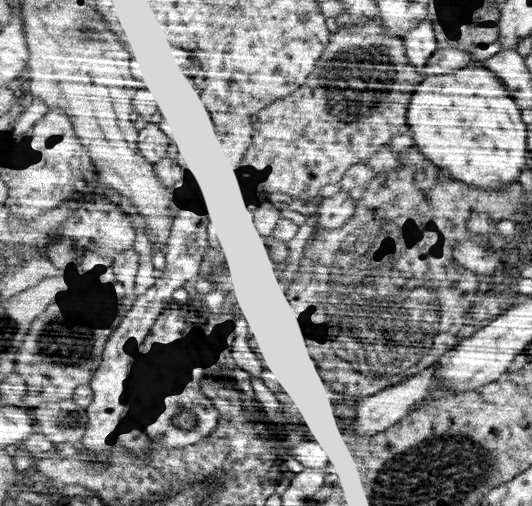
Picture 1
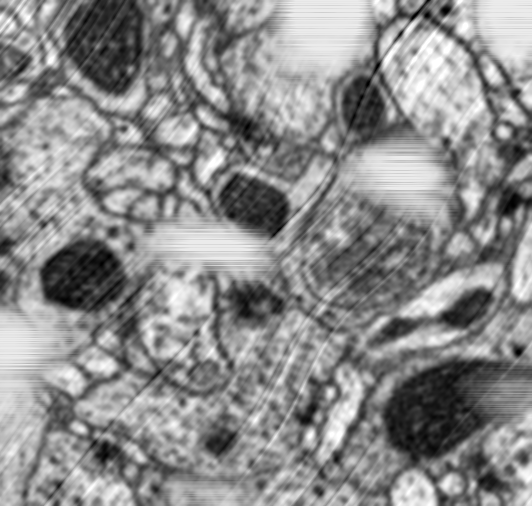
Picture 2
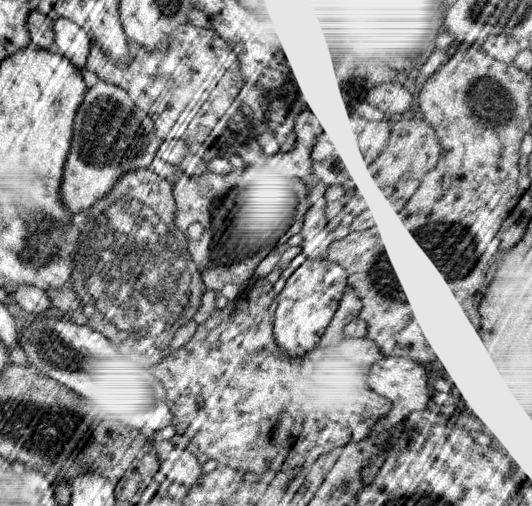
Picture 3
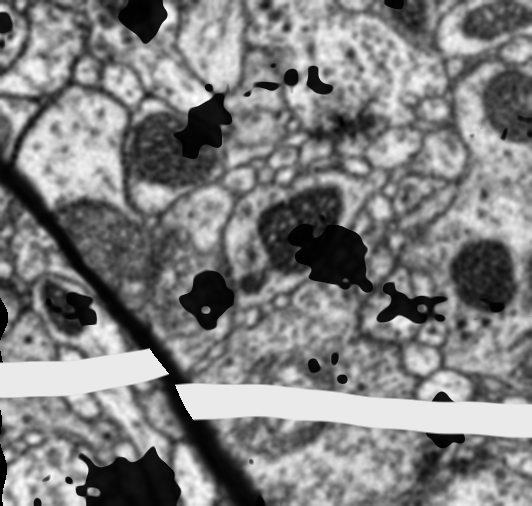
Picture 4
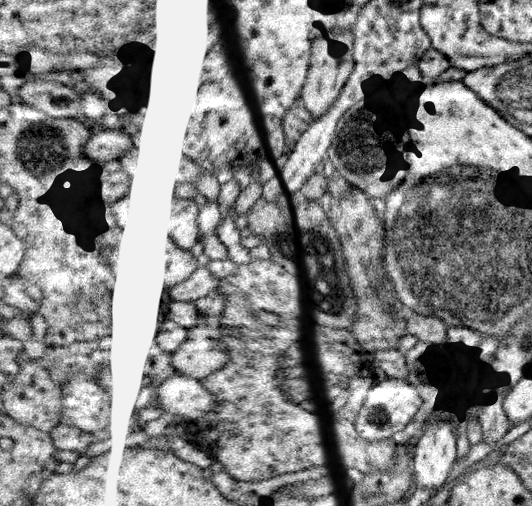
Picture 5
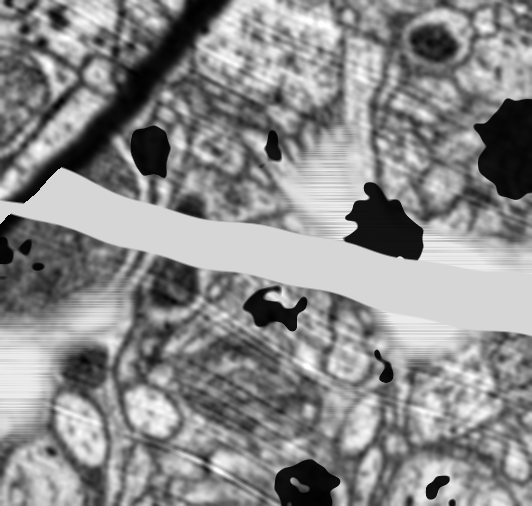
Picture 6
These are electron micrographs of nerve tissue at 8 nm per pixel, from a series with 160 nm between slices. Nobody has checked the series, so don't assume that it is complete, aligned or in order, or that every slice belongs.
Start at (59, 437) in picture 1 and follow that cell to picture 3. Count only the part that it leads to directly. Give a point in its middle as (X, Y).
(361, 352)

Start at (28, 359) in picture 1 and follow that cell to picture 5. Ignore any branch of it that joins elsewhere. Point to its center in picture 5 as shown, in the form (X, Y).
(87, 312)

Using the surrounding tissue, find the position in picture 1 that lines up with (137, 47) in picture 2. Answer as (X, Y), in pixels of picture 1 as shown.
(131, 81)

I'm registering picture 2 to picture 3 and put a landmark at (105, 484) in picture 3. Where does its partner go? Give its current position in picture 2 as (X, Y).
(401, 460)

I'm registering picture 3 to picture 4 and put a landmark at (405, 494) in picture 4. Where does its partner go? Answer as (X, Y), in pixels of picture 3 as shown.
(342, 450)

